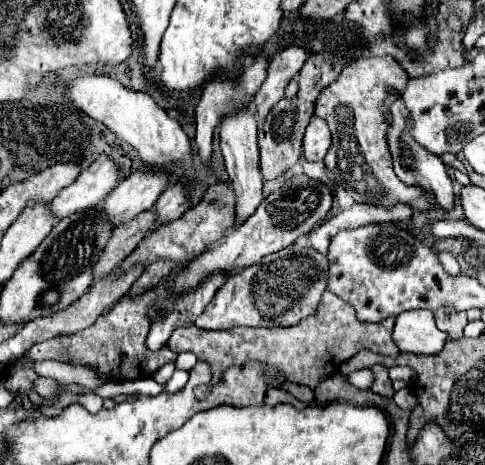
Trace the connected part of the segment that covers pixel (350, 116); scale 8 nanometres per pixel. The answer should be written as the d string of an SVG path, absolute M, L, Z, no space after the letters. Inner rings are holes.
M394 56L360 58L350 62L340 78L326 86L316 100L316 116L324 118L332 130L332 146L324 158L326 168L334 174L336 184L342 186L356 202L392 206L406 202L414 208L428 210L430 202L418 186L406 186L392 170L392 156L388 154L388 102L392 90L402 94L408 74Z

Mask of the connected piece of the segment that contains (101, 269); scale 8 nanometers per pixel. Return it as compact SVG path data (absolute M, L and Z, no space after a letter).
M146 210L138 218L126 222L124 226L114 228L100 260L94 266L92 284L96 284L100 278L106 278L106 274L112 274L112 270L120 266L120 262L140 244L146 232L152 230L152 226L154 226L154 212Z

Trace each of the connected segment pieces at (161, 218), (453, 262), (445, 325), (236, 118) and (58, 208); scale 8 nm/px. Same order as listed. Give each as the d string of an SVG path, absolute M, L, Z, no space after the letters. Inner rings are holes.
M180 184L166 188L154 204L156 210L156 228L180 218L190 208L188 196Z
M441 252L438 257L443 265L446 272L448 272L451 275L457 275L460 273L460 266L455 257L452 256L452 254L445 254L449 252Z
M444 308L444 310L436 310L434 316L436 316L438 328L444 330L450 336L450 340L460 340L462 338L462 330L468 324L466 312Z
M242 110L240 114L234 112L220 122L220 148L226 160L226 172L236 192L236 222L248 220L262 202L264 180L260 180L260 150L256 142L256 132L256 120L248 114L248 110Z
M100 156L90 164L88 170L80 172L74 184L64 188L52 200L52 214L56 220L68 218L70 214L98 208L104 198L112 192L118 182L118 168L108 156Z

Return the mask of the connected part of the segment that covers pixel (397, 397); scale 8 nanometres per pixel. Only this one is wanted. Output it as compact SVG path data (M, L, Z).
M406 386L406 388L402 388L402 390L398 390L396 394L394 394L394 402L402 408L402 410L408 410L408 412L412 412L414 408L416 408L416 396L412 394L412 390Z

